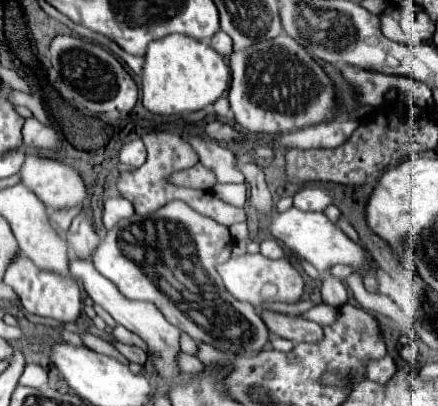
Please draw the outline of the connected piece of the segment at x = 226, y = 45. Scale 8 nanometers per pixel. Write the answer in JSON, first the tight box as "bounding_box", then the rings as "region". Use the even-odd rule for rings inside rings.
{"bounding_box":[210,30,232,56],"region":[[[222,30],[212,36],[210,44],[212,44],[212,48],[218,48],[218,54],[222,54],[222,56],[230,56],[232,54],[232,38],[226,36]]]}

